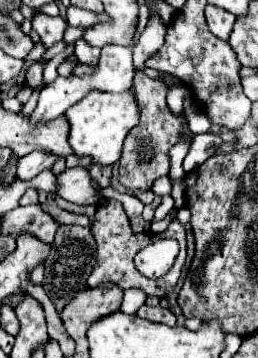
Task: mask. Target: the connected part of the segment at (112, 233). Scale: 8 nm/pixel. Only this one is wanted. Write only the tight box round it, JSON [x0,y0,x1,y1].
[87,199,185,297]

